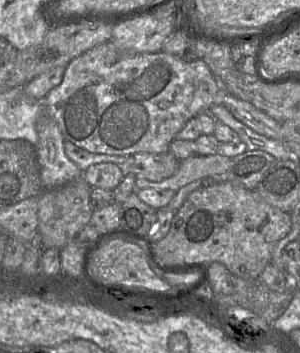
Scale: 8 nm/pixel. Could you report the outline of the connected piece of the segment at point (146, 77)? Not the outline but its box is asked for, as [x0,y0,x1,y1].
[44,40,283,156]

